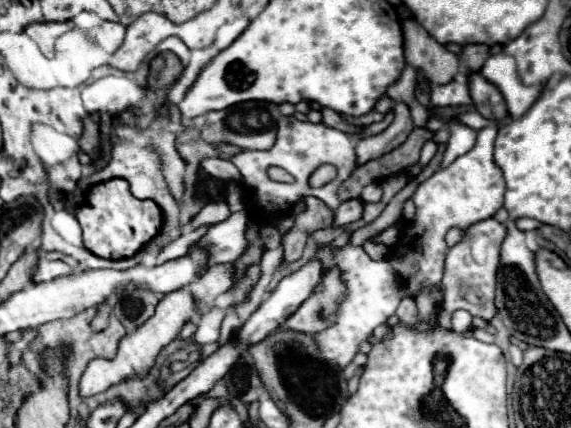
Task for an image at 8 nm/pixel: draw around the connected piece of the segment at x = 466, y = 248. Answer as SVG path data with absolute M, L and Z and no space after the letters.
M487 218L471 224L463 230L461 242L449 248L445 256L443 270L443 302L441 302L441 326L449 328L451 314L455 310L467 310L473 316L481 316L483 320L491 320L495 316L495 284L497 284L497 268L499 268L499 246L507 236L507 228L495 218Z

